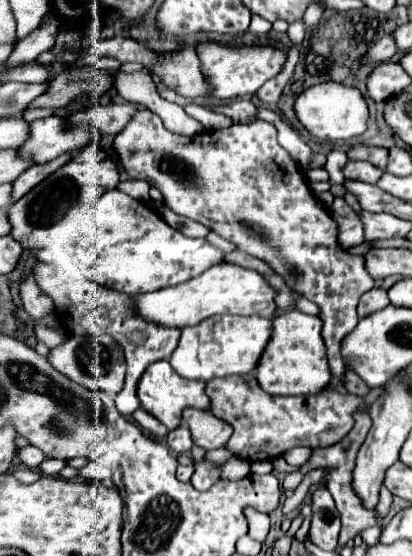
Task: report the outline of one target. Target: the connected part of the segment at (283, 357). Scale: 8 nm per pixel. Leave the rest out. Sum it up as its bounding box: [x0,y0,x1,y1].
[256,309,330,395]

